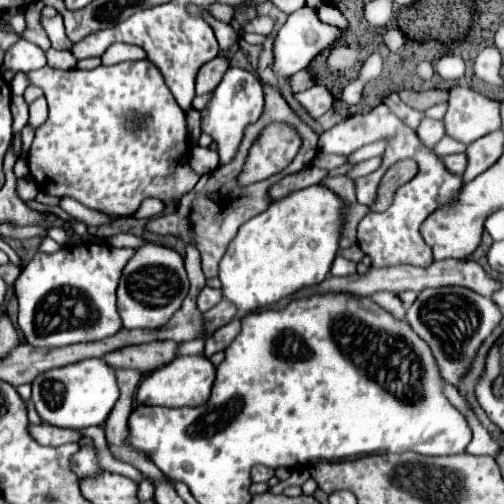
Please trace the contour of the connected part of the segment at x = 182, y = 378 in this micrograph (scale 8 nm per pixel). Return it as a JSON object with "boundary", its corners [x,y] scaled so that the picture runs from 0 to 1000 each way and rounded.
{"boundary":[[[369,704],[369,708],[353,708],[341,720],[310,732],[306,740],[298,740],[294,748],[282,752],[274,780],[270,780],[270,796],[274,804],[317,804],[317,808],[393,808],[401,800],[409,800],[409,792],[417,788],[417,772],[429,748],[429,732],[425,724],[397,704]]]}

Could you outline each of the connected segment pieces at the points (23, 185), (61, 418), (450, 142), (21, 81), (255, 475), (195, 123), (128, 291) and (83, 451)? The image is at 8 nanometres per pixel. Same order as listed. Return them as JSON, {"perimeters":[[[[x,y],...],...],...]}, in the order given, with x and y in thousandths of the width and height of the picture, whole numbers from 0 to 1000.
{"perimeters":[[[[36,355],[32,363],[32,383],[44,399],[60,399],[75,387],[75,367],[67,359],[52,359],[52,355]]],[[[171,712],[159,720],[127,724],[79,740],[63,756],[63,800],[79,831],[95,843],[123,851],[167,851],[179,843],[202,843],[234,796],[234,764],[226,732],[202,712]]],[[[885,268],[885,272],[877,272],[877,276],[861,288],[857,300],[861,300],[869,312],[881,312],[881,308],[893,308],[893,304],[921,304],[921,300],[925,300],[925,288]]],[[[32,145],[26,159],[20,163],[20,175],[26,188],[46,188],[48,181],[52,179],[52,173],[60,163],[56,161],[56,155],[52,153],[50,145]]],[[[524,923],[500,927],[500,954],[504,954],[504,958],[528,958],[528,954],[536,954],[540,946],[544,946],[544,931],[532,931],[532,927],[524,927]]],[[[377,216],[377,220],[373,220],[373,260],[377,260],[381,292],[385,292],[393,268],[397,268],[397,224],[393,224],[389,216]]],[[[290,482],[254,518],[234,565],[234,617],[250,653],[310,653],[361,609],[377,573],[365,514],[337,490]]],[[[159,887],[159,895],[143,907],[143,935],[155,942],[155,950],[163,946],[183,946],[190,938],[198,938],[202,931],[194,927],[194,911],[190,911],[190,895],[187,887]]]]}

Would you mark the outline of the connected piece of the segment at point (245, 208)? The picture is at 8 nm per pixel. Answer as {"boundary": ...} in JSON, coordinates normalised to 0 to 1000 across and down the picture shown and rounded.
{"boundary":[[[520,165],[524,173],[524,220],[516,228],[516,236],[508,244],[496,244],[488,256],[484,256],[484,276],[476,284],[476,296],[468,300],[468,312],[448,323],[448,327],[437,327],[429,331],[425,339],[409,343],[397,351],[393,367],[385,371],[381,383],[373,383],[357,407],[349,411],[349,419],[337,419],[329,427],[317,427],[317,431],[306,431],[290,442],[290,458],[298,462],[313,462],[313,466],[345,466],[353,470],[365,486],[385,486],[393,490],[397,498],[397,510],[401,510],[401,538],[409,546],[409,554],[421,554],[433,546],[433,522],[444,506],[444,498],[452,494],[456,478],[468,470],[472,454],[480,442],[488,442],[496,431],[508,431],[512,423],[528,419],[540,403],[536,387],[532,387],[532,375],[556,359],[556,347],[544,347],[528,359],[516,359],[516,363],[504,363],[504,367],[492,367],[492,371],[476,371],[468,363],[468,351],[472,343],[480,339],[480,327],[484,327],[484,315],[488,315],[488,304],[500,288],[500,272],[512,272],[512,264],[540,240],[567,240],[575,248],[587,252],[587,260],[595,264],[599,272],[599,292],[591,300],[591,308],[583,312],[583,319],[560,339],[560,351],[567,347],[579,347],[579,343],[591,343],[591,339],[603,339],[611,327],[619,327],[619,315],[627,312],[631,304],[631,264],[619,260],[579,216],[575,208],[563,200],[560,192],[560,181],[552,173],[540,173],[540,169],[528,169]]]}

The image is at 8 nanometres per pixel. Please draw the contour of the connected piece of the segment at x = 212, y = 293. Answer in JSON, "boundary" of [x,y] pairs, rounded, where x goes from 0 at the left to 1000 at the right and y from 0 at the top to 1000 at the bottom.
{"boundary":[[[409,565],[393,585],[393,613],[405,621],[405,617],[421,613],[425,605],[433,605],[440,593],[440,589],[433,589],[433,581],[437,581],[437,573],[421,573]]]}

